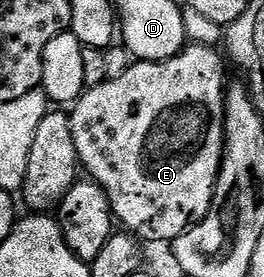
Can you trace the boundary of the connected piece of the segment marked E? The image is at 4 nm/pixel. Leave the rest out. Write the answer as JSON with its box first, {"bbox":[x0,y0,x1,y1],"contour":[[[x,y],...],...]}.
{"bbox":[70,44,226,243],"contour":[[[185,44],[178,55],[174,55],[165,61],[136,61],[132,63],[125,73],[109,76],[98,87],[85,88],[79,101],[71,106],[70,116],[72,130],[74,131],[74,147],[80,156],[80,165],[89,178],[104,188],[104,194],[108,196],[108,204],[117,222],[120,221],[127,232],[137,238],[148,241],[165,241],[171,243],[184,234],[197,219],[205,217],[212,206],[212,196],[216,190],[216,180],[220,174],[220,160],[224,154],[224,95],[226,92],[226,80],[224,81],[225,58],[216,54],[217,50],[210,45]]]}

